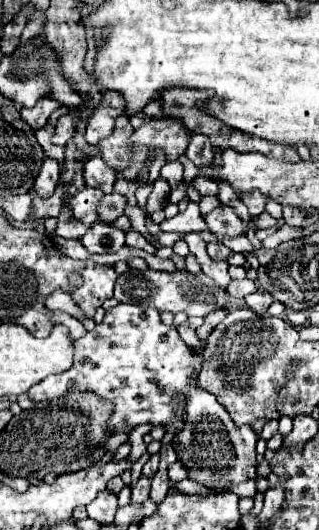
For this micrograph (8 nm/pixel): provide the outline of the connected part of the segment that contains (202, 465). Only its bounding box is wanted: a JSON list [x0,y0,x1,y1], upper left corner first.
[29,305,257,485]

